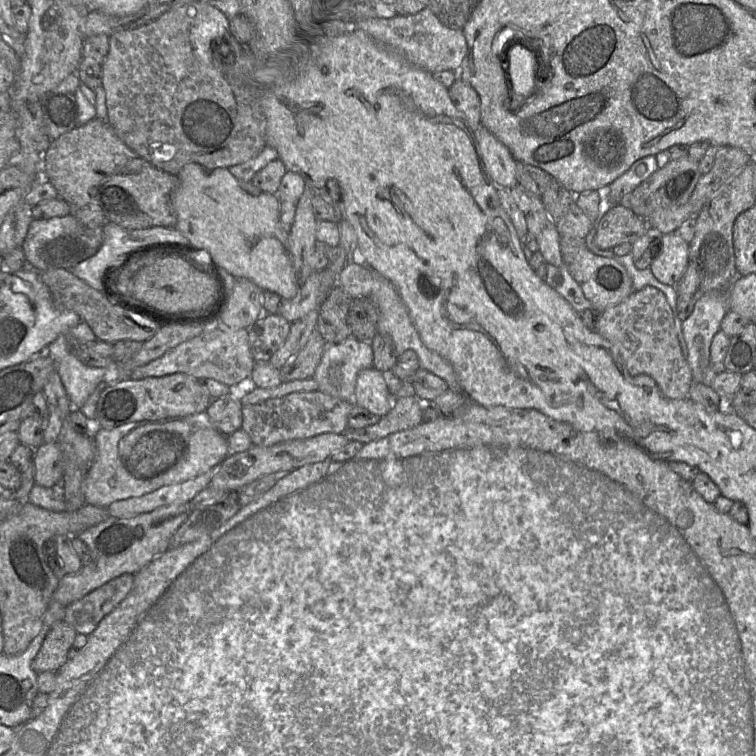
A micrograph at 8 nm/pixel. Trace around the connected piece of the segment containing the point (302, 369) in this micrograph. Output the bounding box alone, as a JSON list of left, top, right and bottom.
[280,330,327,382]

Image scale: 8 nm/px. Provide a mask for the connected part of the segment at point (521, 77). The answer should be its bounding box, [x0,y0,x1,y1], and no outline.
[508,45,540,93]

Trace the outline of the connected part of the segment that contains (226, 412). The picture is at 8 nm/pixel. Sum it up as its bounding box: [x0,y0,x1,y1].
[206,395,242,436]

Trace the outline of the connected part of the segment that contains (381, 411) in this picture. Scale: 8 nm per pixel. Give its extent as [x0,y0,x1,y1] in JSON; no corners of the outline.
[354,368,394,417]

